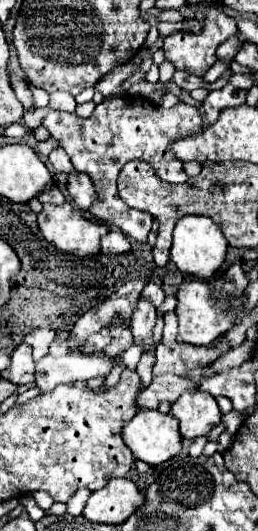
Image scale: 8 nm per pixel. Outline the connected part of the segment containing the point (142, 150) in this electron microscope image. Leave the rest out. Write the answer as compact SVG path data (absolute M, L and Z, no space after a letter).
M126 95L126 97L106 97L100 105L96 105L94 113L88 119L82 119L76 113L50 109L42 125L50 131L54 139L60 141L60 147L68 153L74 169L80 173L88 173L90 179L94 181L102 203L96 203L90 209L90 213L96 219L112 223L118 229L122 229L126 237L146 241L152 227L152 215L146 211L132 209L120 199L116 189L118 173L124 167L124 163L138 159L146 161L156 171L160 181L184 183L188 175L182 169L182 161L178 161L174 153L170 153L168 143L172 139L198 133L198 129L202 129L202 119L200 111L194 105L182 101L170 109L162 109L150 99Z

